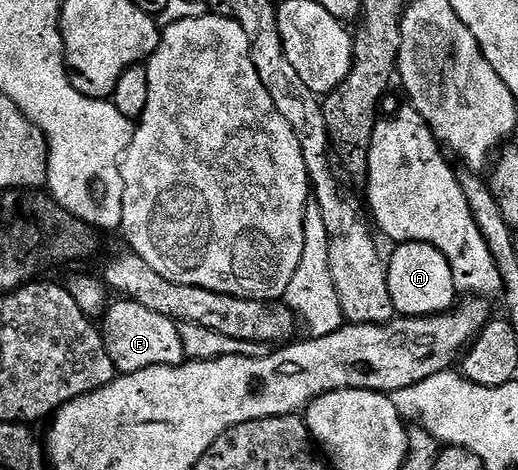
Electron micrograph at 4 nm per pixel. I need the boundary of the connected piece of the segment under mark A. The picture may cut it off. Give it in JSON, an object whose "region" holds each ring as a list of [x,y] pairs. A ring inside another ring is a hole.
{"region":[[[402,242],[391,247],[392,255],[387,255],[388,287],[390,300],[394,300],[397,315],[406,318],[429,318],[432,314],[446,314],[458,302],[458,291],[454,284],[454,272],[450,272],[450,264],[438,248],[425,242]]]}

